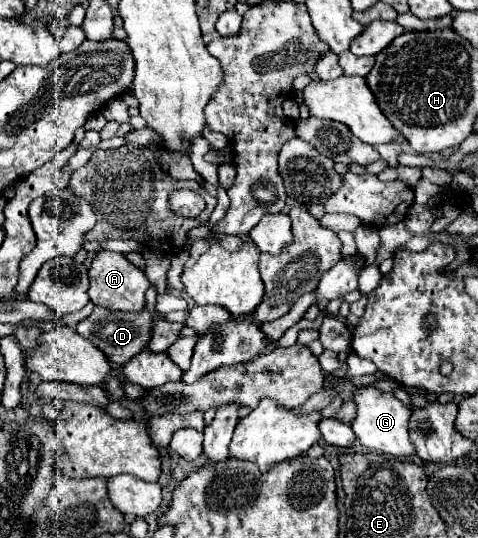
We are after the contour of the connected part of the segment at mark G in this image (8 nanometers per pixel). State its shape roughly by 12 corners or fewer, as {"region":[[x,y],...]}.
{"region":[[356,389],[352,429],[376,453],[412,457],[412,407]]}

